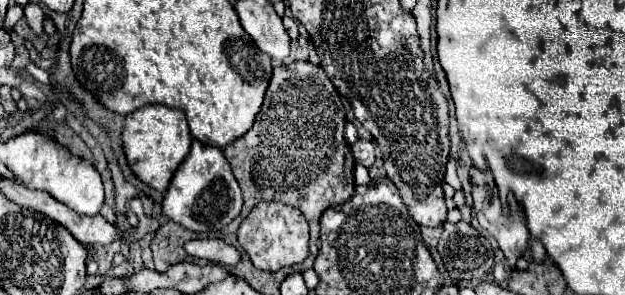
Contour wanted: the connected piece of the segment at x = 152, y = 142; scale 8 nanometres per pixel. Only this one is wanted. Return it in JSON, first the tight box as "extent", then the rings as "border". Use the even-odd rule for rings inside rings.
{"extent":[123,103,191,191],"border":[[[159,103],[137,109],[127,115],[123,129],[123,147],[127,161],[135,175],[157,191],[165,191],[177,171],[177,167],[187,159],[191,151],[191,133],[187,127],[185,113],[181,109],[169,109]]]}

